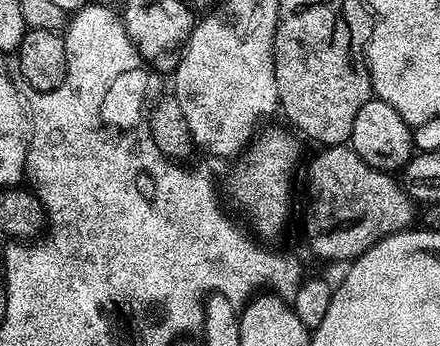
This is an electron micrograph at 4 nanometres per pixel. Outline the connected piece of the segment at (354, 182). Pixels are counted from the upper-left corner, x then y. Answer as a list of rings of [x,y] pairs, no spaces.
[[[347,144],[329,145],[319,150],[320,154],[308,169],[308,193],[312,202],[308,205],[308,245],[320,257],[328,261],[351,262],[361,257],[370,247],[395,233],[411,230],[414,202],[408,190],[391,172],[372,169]]]

